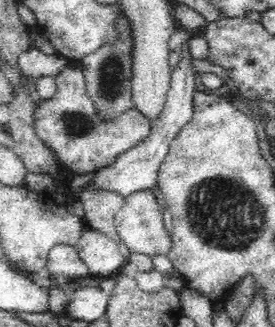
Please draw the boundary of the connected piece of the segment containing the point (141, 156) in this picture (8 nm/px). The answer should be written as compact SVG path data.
M187 36L183 46L181 46L179 64L173 70L173 80L171 80L169 96L167 96L167 102L165 102L165 110L155 122L151 122L151 134L143 142L139 142L135 148L123 152L123 156L113 160L107 168L97 170L87 188L97 190L97 192L115 192L123 198L127 198L127 196L131 196L139 190L151 190L155 194L159 206L161 208L167 206L167 202L163 198L163 192L159 188L159 170L161 170L161 164L165 162L165 158L169 154L169 142L173 142L177 138L179 130L193 116L193 94L197 92L197 88L195 88L195 70L193 70L195 56L191 54L191 40L193 40L193 36Z

